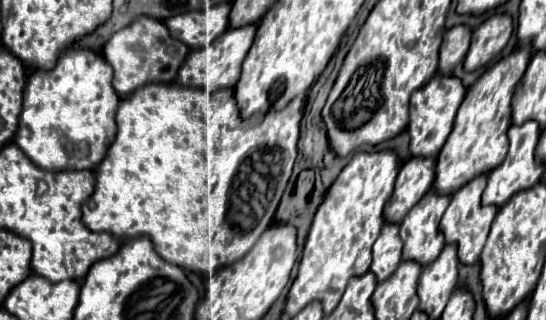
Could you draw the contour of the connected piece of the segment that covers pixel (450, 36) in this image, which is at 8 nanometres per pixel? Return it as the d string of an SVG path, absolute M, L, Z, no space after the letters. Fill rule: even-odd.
M452 26L446 30L440 46L440 74L452 74L454 66L464 60L470 46L472 30L468 26Z

